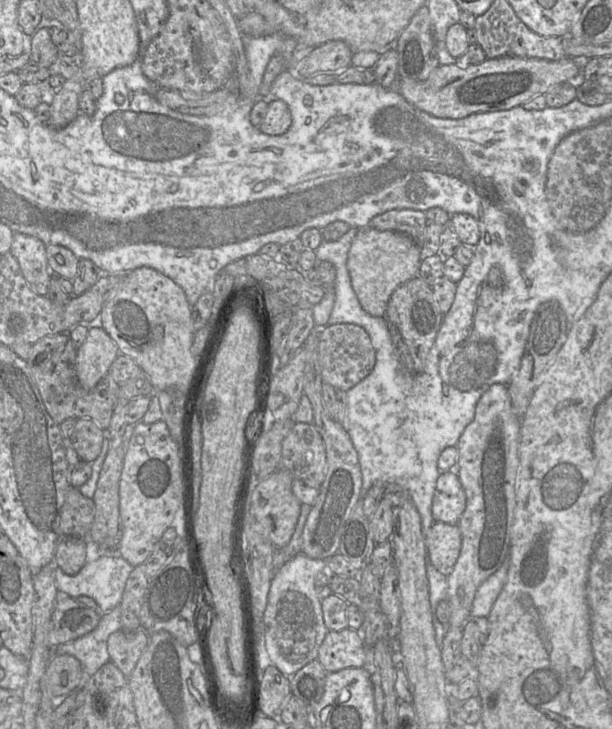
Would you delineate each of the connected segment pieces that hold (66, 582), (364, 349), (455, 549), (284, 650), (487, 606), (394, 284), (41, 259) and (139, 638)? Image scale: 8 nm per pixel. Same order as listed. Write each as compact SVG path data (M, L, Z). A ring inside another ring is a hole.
M118 553L103 555L96 561L86 562L75 575L68 575L56 567L54 571L55 583L59 592L63 592L72 598L88 596L94 599L98 609L106 613L120 605L127 578L133 568Z
M347 323L326 325L319 330L318 359L323 383L336 390L348 391L373 370L375 350L362 327Z
M434 522L425 535L425 543L428 562L443 575L450 575L462 545L458 525Z
M302 553L281 565L273 575L264 612L265 646L273 665L287 677L292 677L309 662L316 660L318 650L329 629L325 626L321 600L316 594L314 580L326 567L326 560L312 559Z
M508 552L501 567L478 587L471 607L472 616L487 618L506 582L509 566Z
M370 227L359 229L348 252L347 268L362 308L372 316L385 317L392 293L404 282L417 277L420 262L421 247L406 234Z
M15 233L10 249L30 288L40 296L48 295L50 279L55 275L48 265L46 247L36 237Z
M143 629L134 632L118 630L107 639L110 661L128 678L149 642L149 635Z

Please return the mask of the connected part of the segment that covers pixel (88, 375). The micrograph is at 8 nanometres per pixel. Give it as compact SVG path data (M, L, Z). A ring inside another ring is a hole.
M89 328L84 343L77 349L75 361L80 386L85 390L93 389L110 372L119 354L117 344L103 328Z

